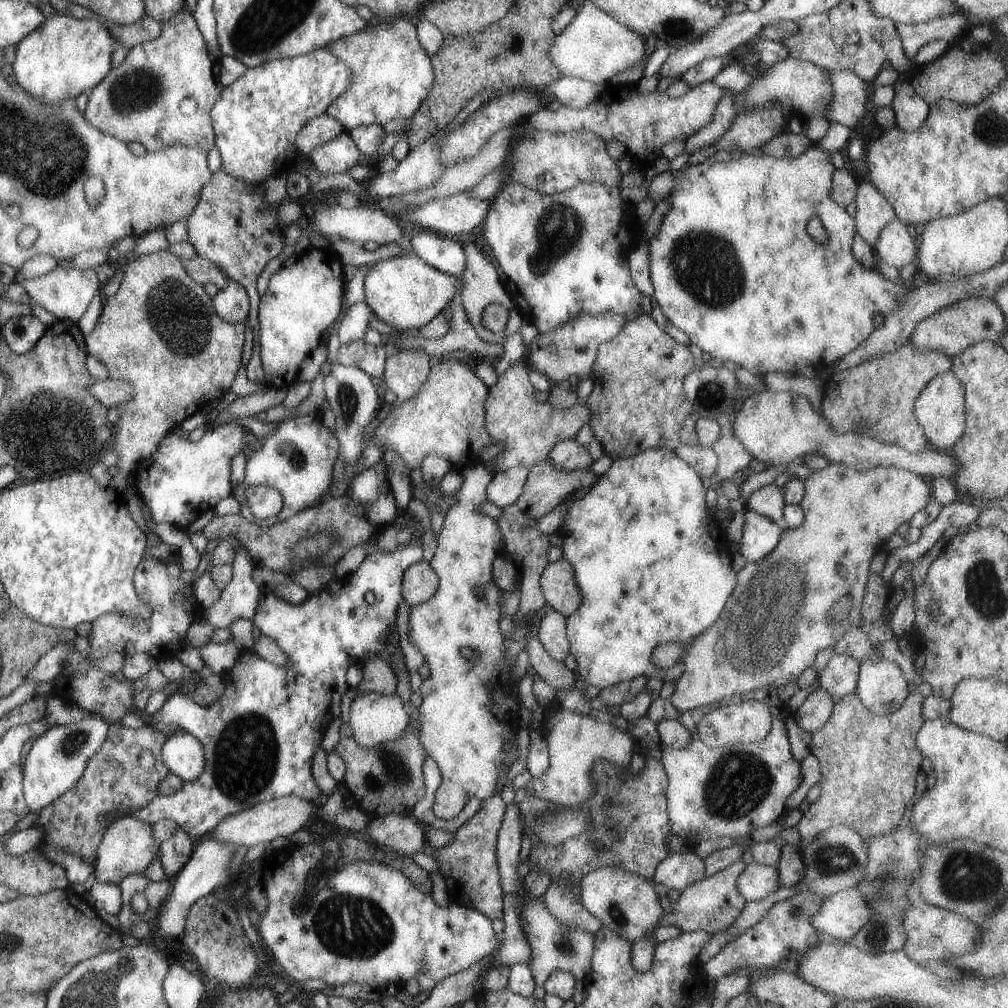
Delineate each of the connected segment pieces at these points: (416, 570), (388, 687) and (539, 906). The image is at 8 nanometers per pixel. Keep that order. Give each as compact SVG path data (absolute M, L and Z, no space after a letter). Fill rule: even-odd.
M418 561L405 570L401 591L404 600L412 607L432 598L439 587L438 575L425 561Z
M377 654L364 660L363 679L355 687L357 695L364 691L375 693L397 694L398 677L392 666L380 659Z
M541 898L527 900L521 912L523 929L529 942L529 956L527 965L531 968L534 982L543 986L550 973L555 970L568 971L576 980L586 981L591 969L591 958L594 952L595 935L585 933L583 930L566 929L560 921L552 915Z

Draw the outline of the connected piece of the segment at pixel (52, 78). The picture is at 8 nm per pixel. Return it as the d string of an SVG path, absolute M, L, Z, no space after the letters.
M58 13L15 47L12 66L16 84L46 105L75 99L88 94L110 72L114 49L113 38L100 21Z

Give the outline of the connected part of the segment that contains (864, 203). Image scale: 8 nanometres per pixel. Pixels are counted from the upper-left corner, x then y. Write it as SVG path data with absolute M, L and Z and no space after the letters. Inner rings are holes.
M870 182L858 184L853 201L856 205L853 217L857 233L873 246L878 240L880 231L897 218L895 210Z

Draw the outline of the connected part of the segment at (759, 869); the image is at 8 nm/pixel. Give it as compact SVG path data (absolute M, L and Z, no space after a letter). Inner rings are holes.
M752 862L738 877L737 887L747 901L760 900L780 888L778 869Z

